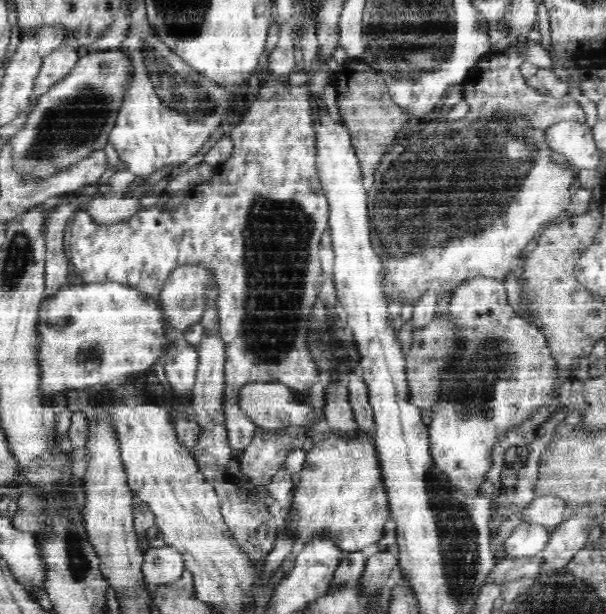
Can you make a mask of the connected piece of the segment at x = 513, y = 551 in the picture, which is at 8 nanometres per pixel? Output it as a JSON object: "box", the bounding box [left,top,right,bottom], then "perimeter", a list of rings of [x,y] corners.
{"box":[502,524,551,559],"perimeter":[[[520,524],[505,540],[502,553],[510,559],[538,556],[546,547],[551,531],[536,524]]]}

